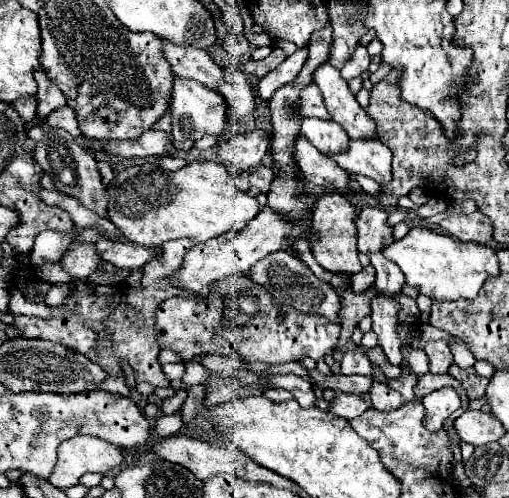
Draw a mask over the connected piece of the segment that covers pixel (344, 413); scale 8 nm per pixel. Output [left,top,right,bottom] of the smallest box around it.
[329,393,367,419]

